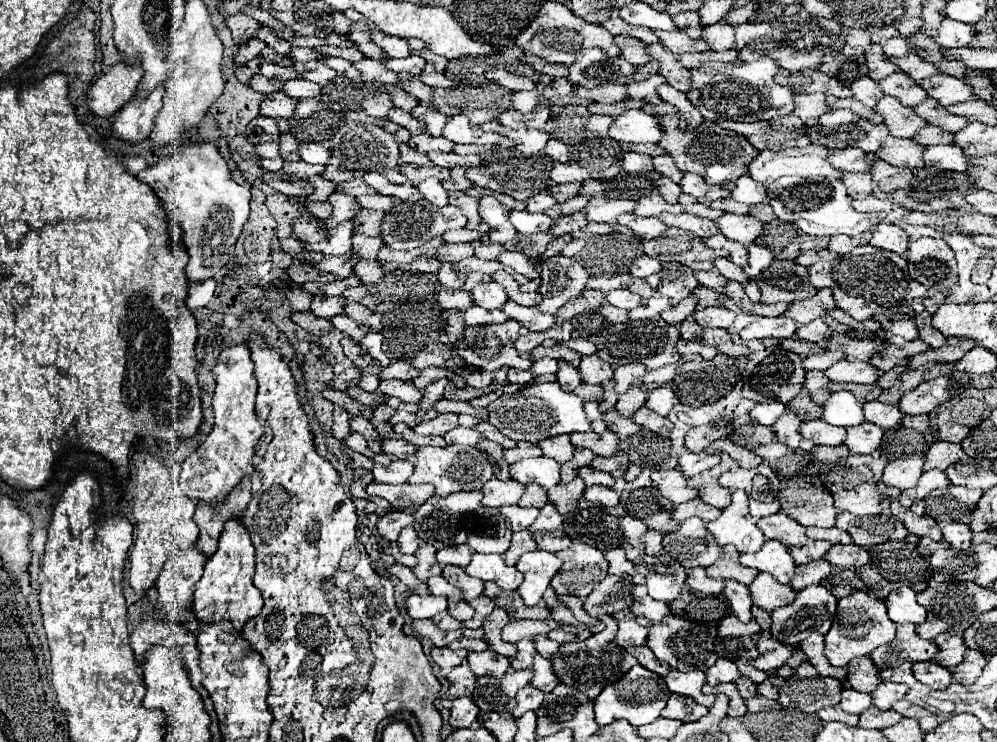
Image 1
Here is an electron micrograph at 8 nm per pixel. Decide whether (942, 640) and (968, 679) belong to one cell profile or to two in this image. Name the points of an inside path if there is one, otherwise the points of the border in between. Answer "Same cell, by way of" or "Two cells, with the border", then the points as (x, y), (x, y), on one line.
Two cells, with the border (950, 669), (963, 663), (963, 660), (965, 659), (968, 649)

